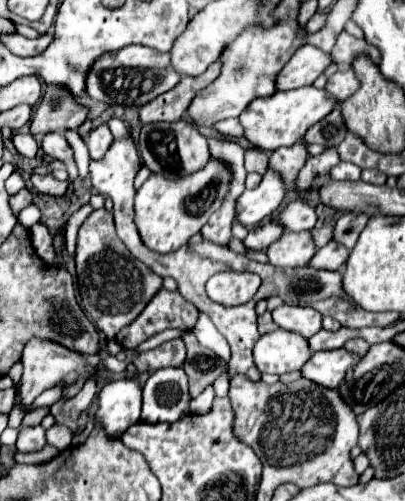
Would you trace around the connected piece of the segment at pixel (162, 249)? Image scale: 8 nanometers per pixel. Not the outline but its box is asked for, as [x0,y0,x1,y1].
[134,158,230,254]

